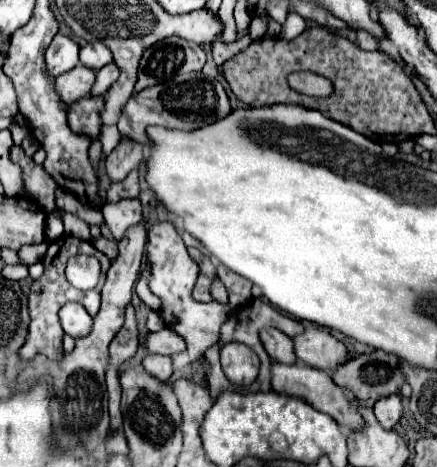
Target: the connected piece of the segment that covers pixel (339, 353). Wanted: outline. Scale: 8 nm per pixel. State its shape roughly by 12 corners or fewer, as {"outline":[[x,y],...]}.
{"outline":[[320,327],[294,337],[296,357],[322,371],[348,359],[340,343]]}

